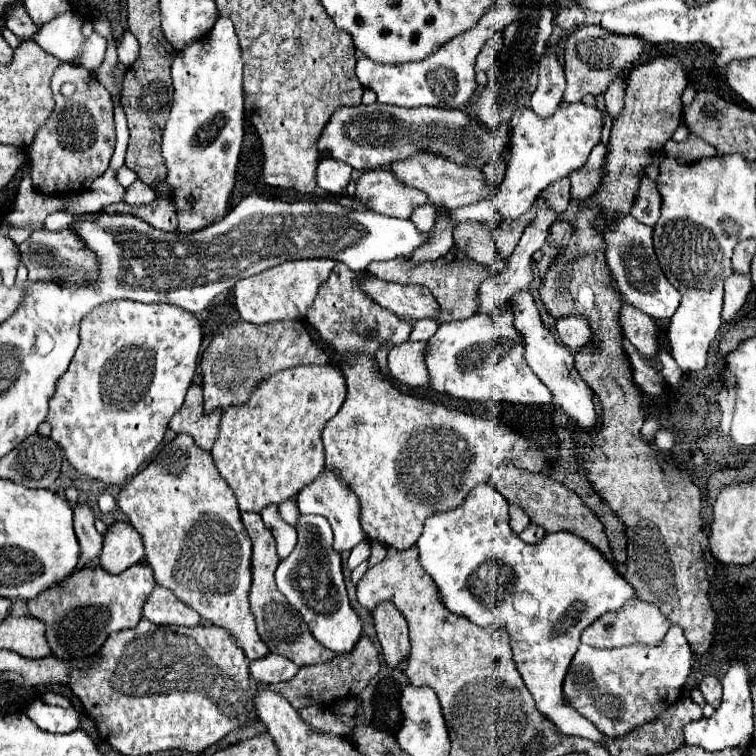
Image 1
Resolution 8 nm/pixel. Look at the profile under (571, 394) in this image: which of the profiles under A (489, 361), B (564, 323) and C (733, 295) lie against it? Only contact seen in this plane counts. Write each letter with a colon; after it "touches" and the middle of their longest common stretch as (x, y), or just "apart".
A: touches (524, 354)
B: touches (563, 343)
C: apart

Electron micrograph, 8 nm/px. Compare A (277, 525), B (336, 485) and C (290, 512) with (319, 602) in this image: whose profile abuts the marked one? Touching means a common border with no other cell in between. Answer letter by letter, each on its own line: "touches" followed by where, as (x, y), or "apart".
A: touches (294, 546)
B: touches (330, 527)
C: touches (297, 520)

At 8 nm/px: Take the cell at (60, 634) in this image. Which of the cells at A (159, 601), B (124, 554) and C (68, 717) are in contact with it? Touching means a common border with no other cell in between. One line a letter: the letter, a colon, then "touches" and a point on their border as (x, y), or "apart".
A: touches (146, 600)
B: touches (118, 572)
C: apart

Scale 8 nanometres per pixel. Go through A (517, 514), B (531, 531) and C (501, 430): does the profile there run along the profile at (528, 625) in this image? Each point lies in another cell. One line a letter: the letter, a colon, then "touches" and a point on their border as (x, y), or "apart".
A: touches (509, 525)
B: touches (530, 543)
C: touches (447, 510)

